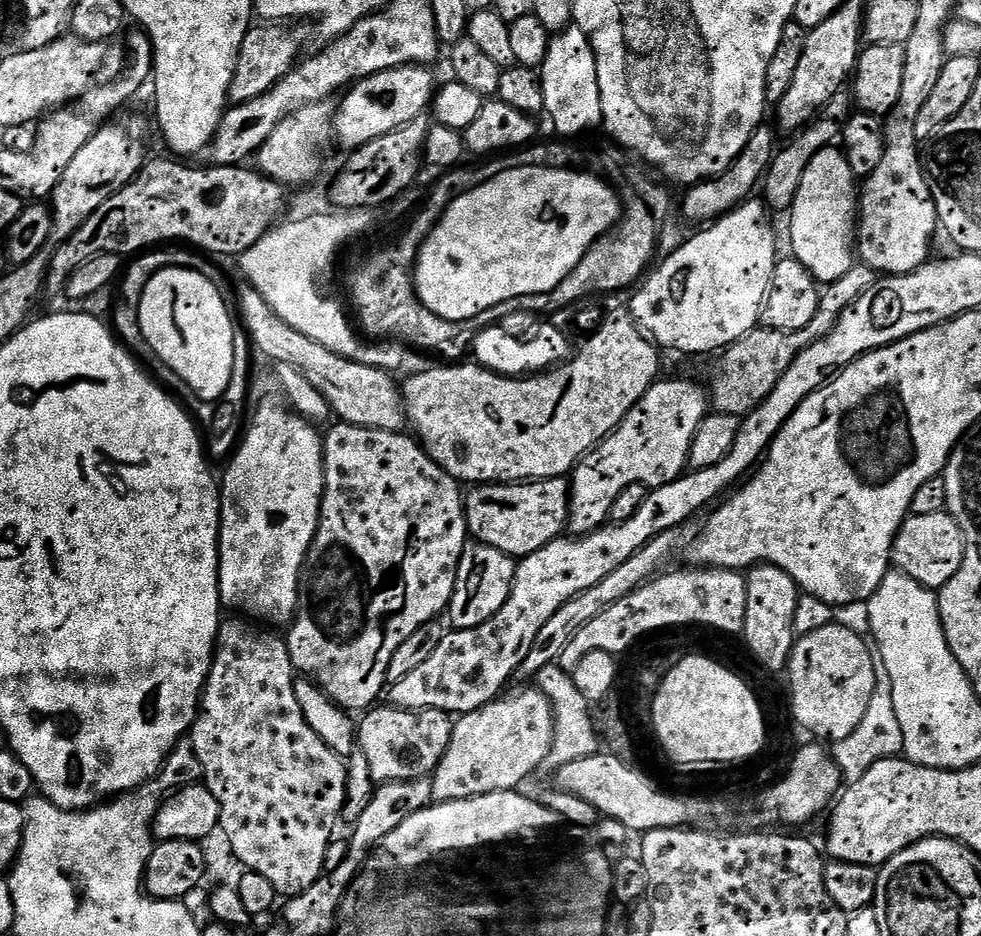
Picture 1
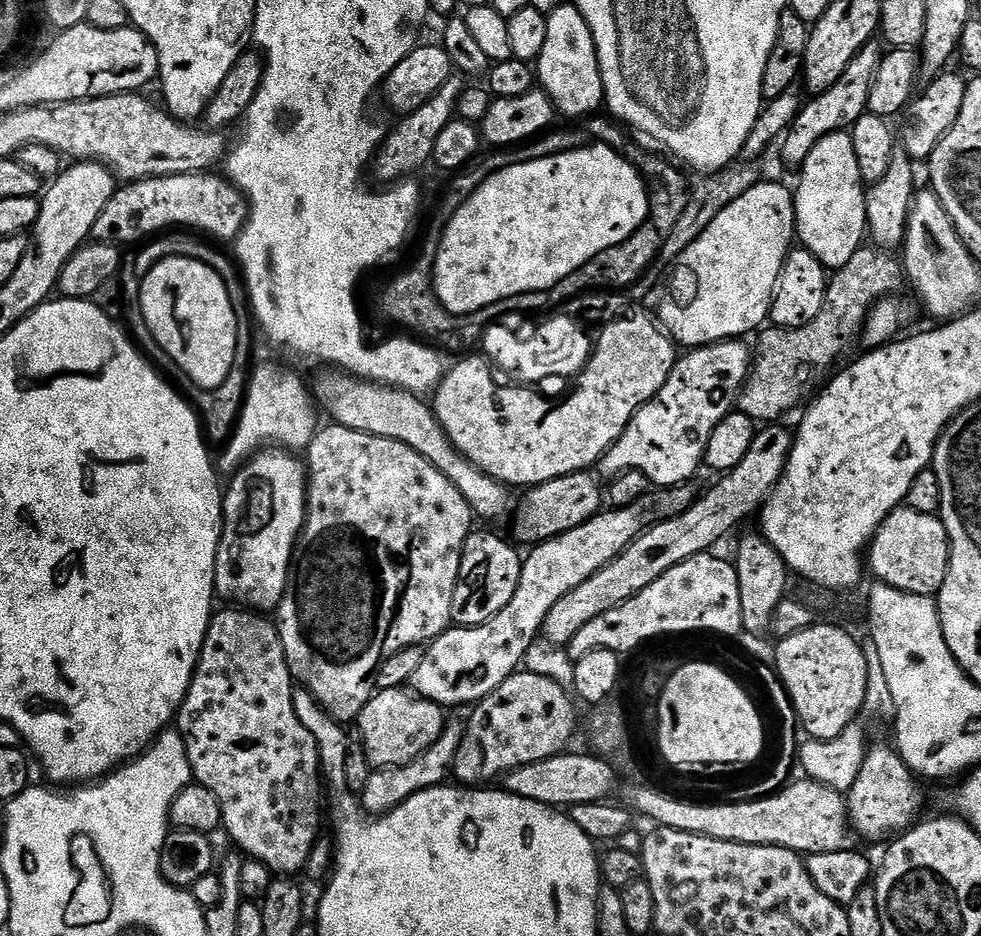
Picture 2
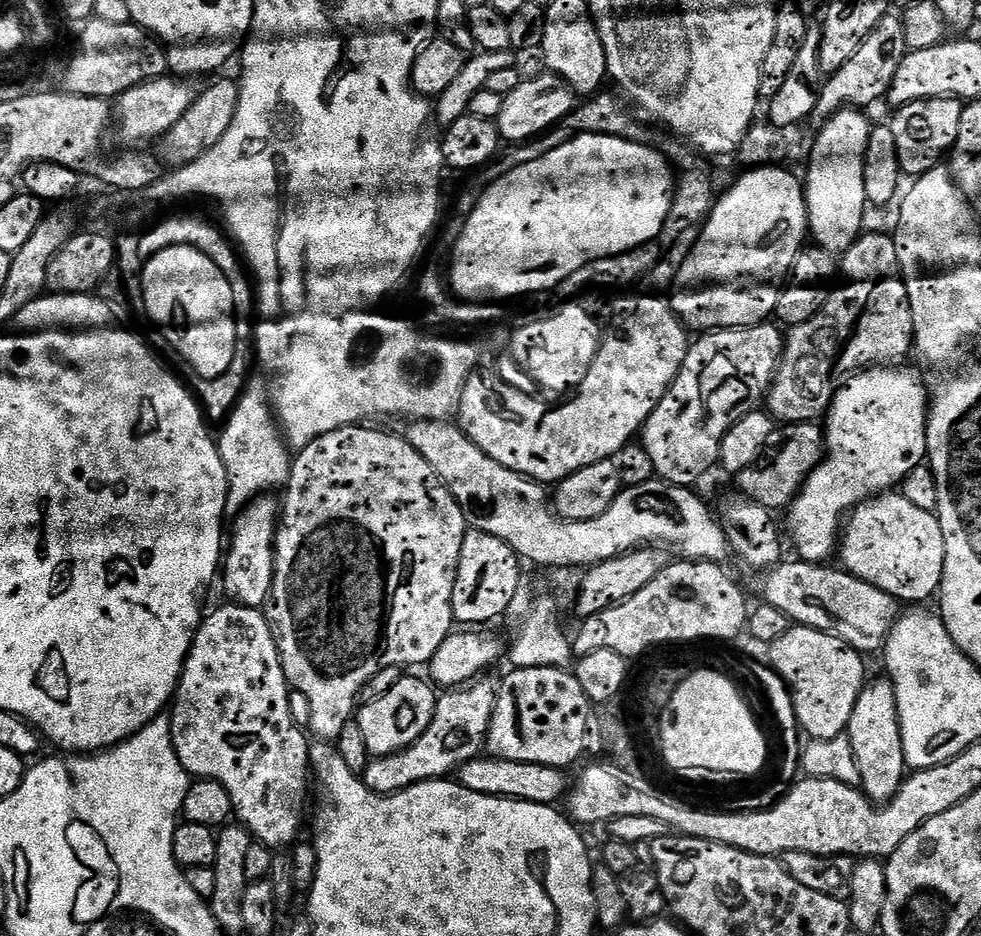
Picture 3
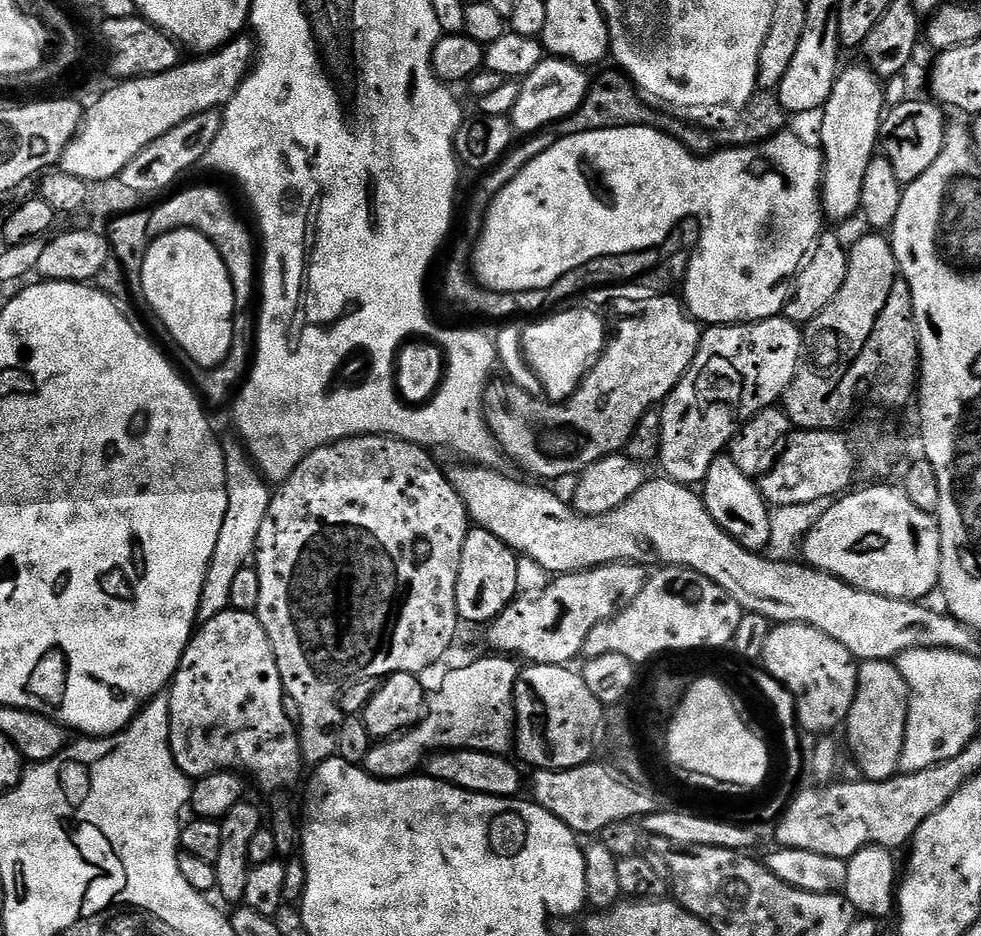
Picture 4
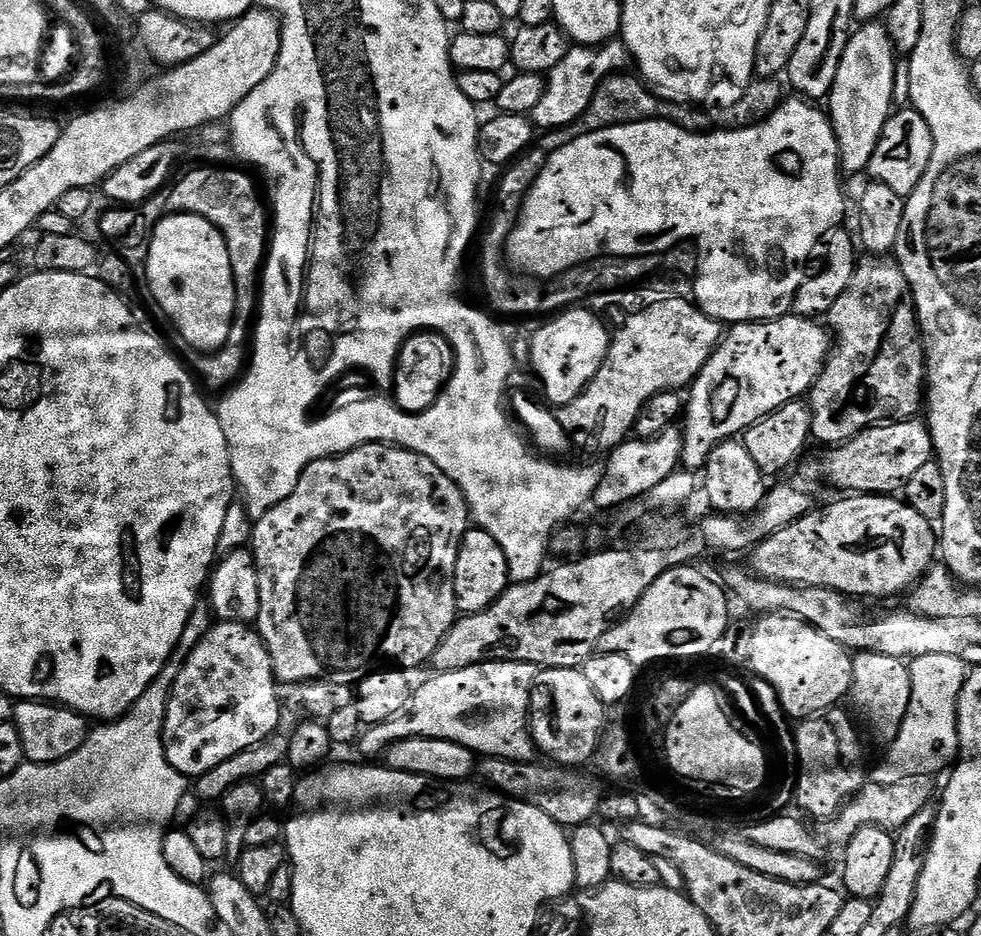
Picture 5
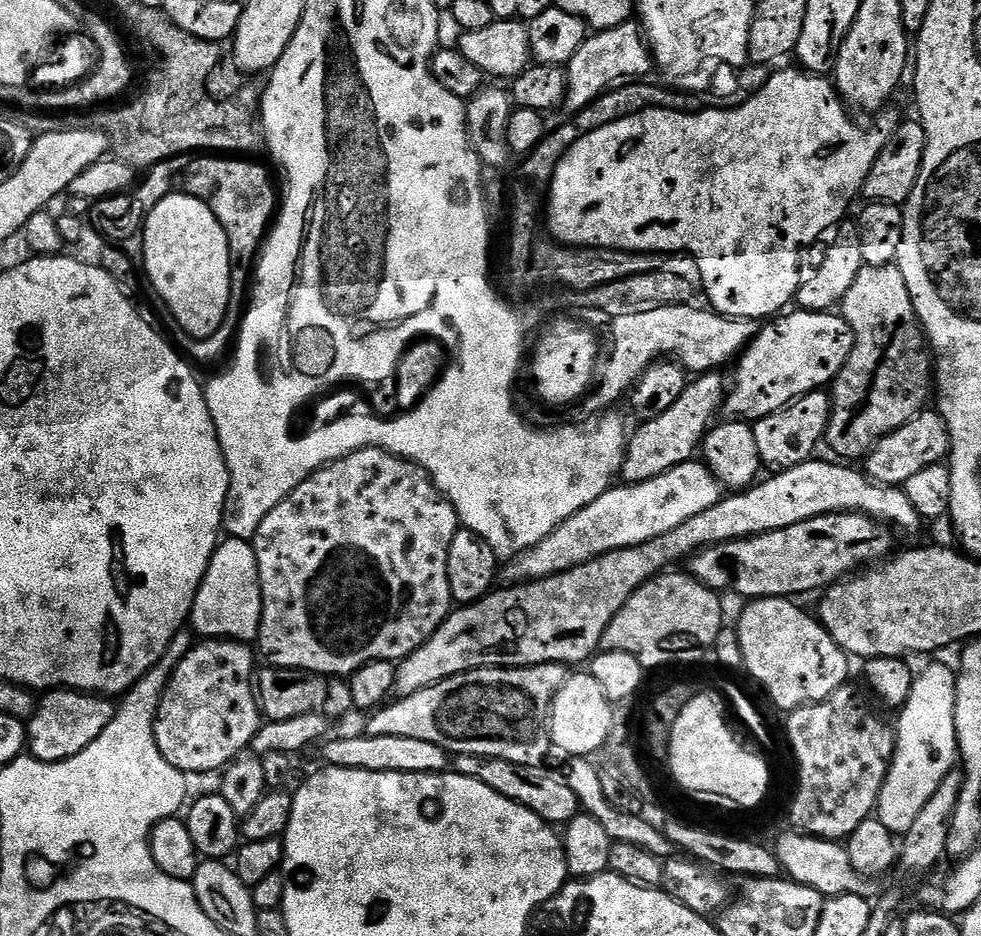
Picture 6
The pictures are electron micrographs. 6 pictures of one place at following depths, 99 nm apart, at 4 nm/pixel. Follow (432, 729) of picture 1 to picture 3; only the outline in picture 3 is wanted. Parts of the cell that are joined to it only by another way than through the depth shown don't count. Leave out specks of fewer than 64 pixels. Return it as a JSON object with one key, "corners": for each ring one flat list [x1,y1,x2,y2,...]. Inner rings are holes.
{"corners":[[408,674,401,675,400,680,394,682,386,694,382,694,382,698,374,698,374,702,359,705,354,719,362,730,369,757,393,756,426,734,426,726,430,726,434,718,438,692,427,679,424,680]]}

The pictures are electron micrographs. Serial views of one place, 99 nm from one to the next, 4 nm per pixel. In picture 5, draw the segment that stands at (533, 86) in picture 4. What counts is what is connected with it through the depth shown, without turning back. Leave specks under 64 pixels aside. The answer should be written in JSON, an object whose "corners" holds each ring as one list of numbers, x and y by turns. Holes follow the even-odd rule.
{"corners":[[623,39,608,41,603,46,572,46,569,47,566,58,554,66,546,74,544,93,538,101,538,106,530,114,530,119,537,129,560,128,567,129,568,125,583,117,585,110,592,104,598,86,607,76,617,75,630,64,628,47]]}

